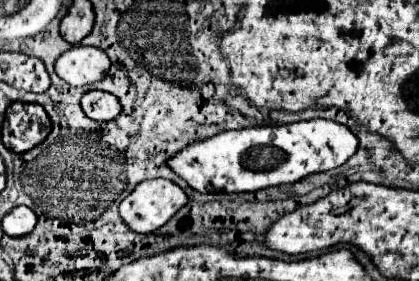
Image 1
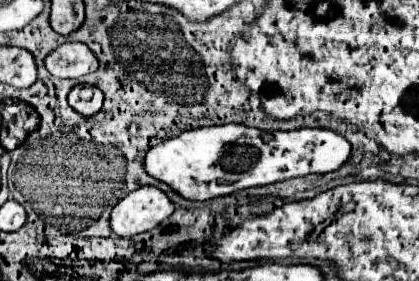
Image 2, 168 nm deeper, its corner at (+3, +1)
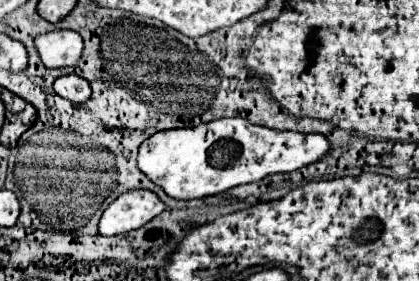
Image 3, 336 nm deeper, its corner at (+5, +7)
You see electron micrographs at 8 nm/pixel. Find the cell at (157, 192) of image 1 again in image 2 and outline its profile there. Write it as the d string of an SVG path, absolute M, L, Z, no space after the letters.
M142 186L124 196L110 214L110 228L120 238L130 238L156 228L174 212L168 196L154 188Z

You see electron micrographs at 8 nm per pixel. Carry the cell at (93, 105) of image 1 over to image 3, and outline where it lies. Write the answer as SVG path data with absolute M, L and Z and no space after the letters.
M62 76L54 82L54 90L58 92L58 96L74 102L74 104L84 104L90 100L92 96L92 88L88 84L88 80L80 78L80 76Z

